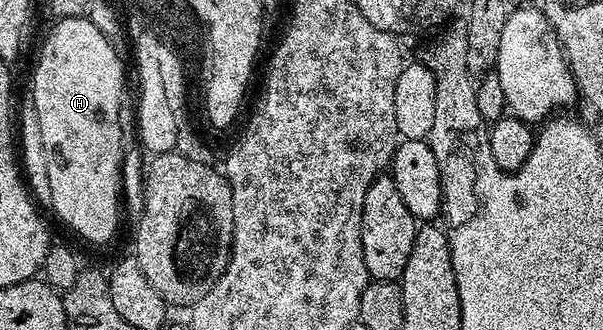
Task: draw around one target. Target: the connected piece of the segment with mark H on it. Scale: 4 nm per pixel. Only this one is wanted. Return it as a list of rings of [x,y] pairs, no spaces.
[[[64,17],[59,19],[54,29],[46,36],[42,44],[42,53],[38,56],[38,65],[34,68],[34,85],[32,91],[34,101],[38,103],[38,125],[40,140],[46,149],[46,169],[48,170],[48,186],[52,186],[50,204],[54,212],[75,232],[94,244],[102,244],[114,236],[118,228],[118,187],[122,184],[122,87],[126,84],[126,76],[122,73],[122,60],[119,49],[110,44],[107,37],[101,33],[92,22],[80,17]]]

